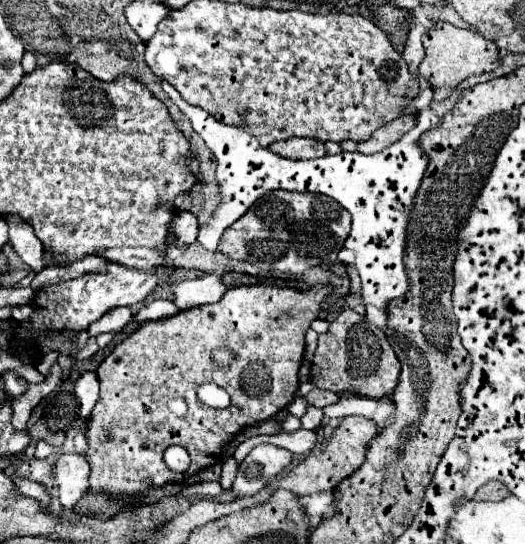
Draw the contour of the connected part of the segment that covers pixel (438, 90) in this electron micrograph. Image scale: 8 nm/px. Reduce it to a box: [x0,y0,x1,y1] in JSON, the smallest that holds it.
[419,21,499,101]

